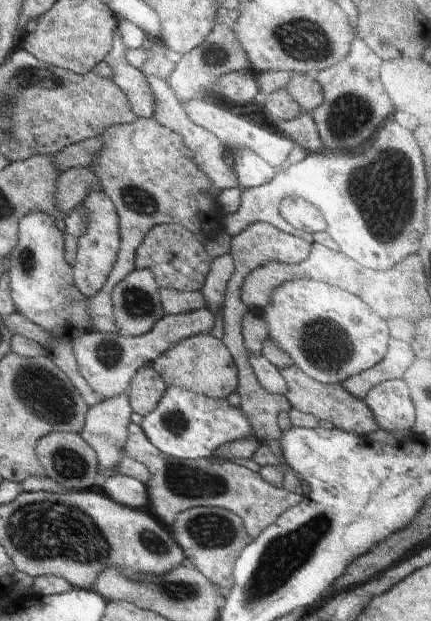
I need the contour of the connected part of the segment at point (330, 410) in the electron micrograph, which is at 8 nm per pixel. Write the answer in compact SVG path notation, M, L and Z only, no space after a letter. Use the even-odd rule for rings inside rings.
M295 364L281 368L279 371L287 384L284 396L290 406L297 411L312 415L318 420L327 419L333 423L335 428L347 433L367 435L367 433L373 433L373 431L380 429L367 404L345 391L340 383L324 384L318 382L301 371Z

